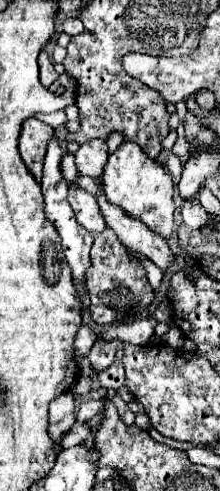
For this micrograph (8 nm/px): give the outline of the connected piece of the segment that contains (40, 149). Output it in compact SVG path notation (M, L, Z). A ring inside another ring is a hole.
M28 118L22 124L22 134L20 134L18 150L20 150L20 156L22 156L24 164L28 166L28 170L32 172L32 176L36 180L42 178L46 144L48 144L52 134L54 134L52 126L40 122L38 118Z

